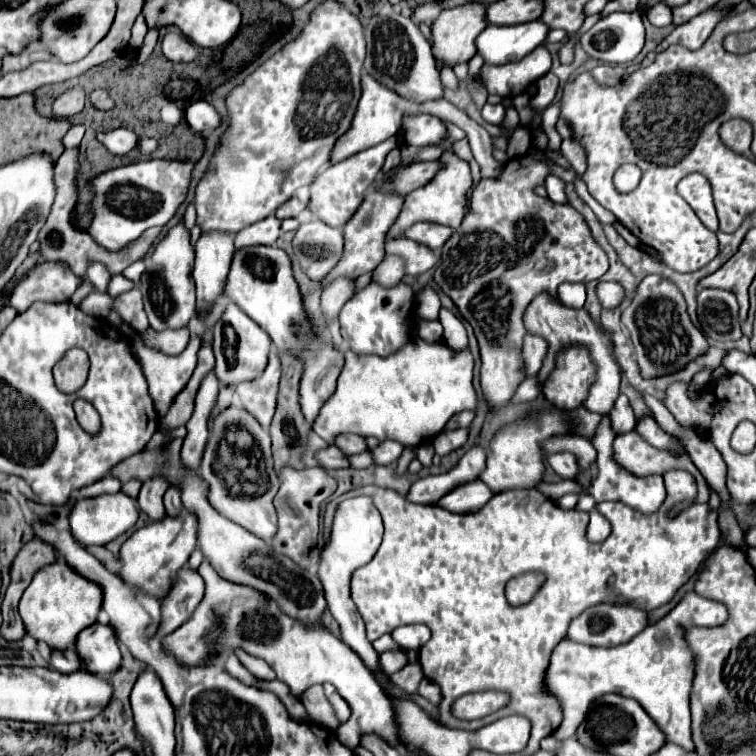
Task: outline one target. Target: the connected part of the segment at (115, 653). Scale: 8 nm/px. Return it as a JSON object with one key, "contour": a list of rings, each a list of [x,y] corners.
{"contour":[[[93,624],[85,628],[77,636],[77,652],[83,662],[83,670],[97,676],[113,674],[121,666],[121,650],[111,626]]]}

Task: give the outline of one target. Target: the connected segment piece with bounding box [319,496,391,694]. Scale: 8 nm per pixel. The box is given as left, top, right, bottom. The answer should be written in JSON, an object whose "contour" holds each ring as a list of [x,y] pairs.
{"contour":[[[359,496],[359,498],[351,498],[351,500],[345,500],[339,504],[337,508],[337,514],[335,514],[335,520],[333,520],[333,530],[331,530],[331,542],[323,548],[321,552],[321,564],[319,564],[319,580],[323,584],[323,590],[325,590],[325,600],[327,600],[327,608],[329,612],[333,614],[333,618],[339,622],[341,626],[341,638],[345,644],[349,644],[359,656],[361,660],[365,662],[365,666],[371,670],[371,674],[375,676],[375,680],[379,680],[381,688],[389,694],[391,692],[391,686],[381,670],[381,664],[379,664],[379,654],[375,652],[373,644],[367,640],[367,634],[365,634],[365,622],[359,614],[359,610],[355,608],[353,600],[351,600],[351,594],[349,594],[349,580],[351,580],[351,574],[365,566],[377,552],[379,544],[381,544],[381,536],[383,536],[383,522],[381,522],[381,514],[377,512],[375,504],[365,498],[365,496]]]}

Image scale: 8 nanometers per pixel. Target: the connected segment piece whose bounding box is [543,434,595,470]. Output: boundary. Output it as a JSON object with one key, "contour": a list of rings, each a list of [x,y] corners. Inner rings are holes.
{"contour":[[[565,436],[565,438],[551,438],[545,442],[543,446],[547,450],[547,454],[553,454],[553,452],[561,452],[561,450],[567,450],[567,452],[573,452],[577,458],[579,458],[579,468],[585,470],[589,468],[589,464],[595,460],[595,450],[591,446],[591,442],[587,442],[583,436]]]}

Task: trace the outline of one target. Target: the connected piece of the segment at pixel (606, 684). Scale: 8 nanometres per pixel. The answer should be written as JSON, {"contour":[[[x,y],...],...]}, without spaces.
{"contour":[[[689,592],[663,620],[647,626],[643,632],[639,632],[637,638],[629,640],[623,646],[617,648],[597,648],[597,646],[585,646],[577,644],[573,640],[561,640],[551,656],[551,664],[547,668],[547,686],[553,696],[557,696],[563,704],[563,722],[559,730],[555,732],[557,740],[567,740],[575,736],[581,720],[585,720],[587,710],[595,700],[599,700],[605,694],[621,694],[625,698],[637,700],[653,720],[657,720],[657,726],[663,728],[665,736],[669,742],[681,744],[685,750],[693,750],[693,740],[691,740],[691,712],[689,712],[689,694],[693,686],[693,676],[695,676],[695,658],[693,652],[689,650],[689,644],[685,640],[687,632],[691,626],[721,626],[727,620],[727,608],[721,602],[707,600],[697,596],[695,592]]]}

